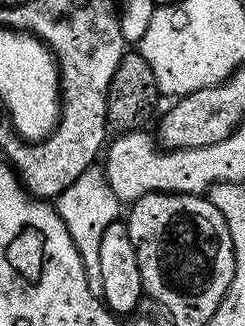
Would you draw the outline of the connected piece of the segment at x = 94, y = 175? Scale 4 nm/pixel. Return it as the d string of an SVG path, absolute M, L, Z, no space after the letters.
M96 165L85 169L65 193L61 193L58 199L54 200L53 206L59 212L61 221L65 221L65 229L69 229L69 237L73 237L73 245L77 245L77 253L81 253L81 261L85 265L85 281L89 281L90 291L102 296L103 286L101 285L101 237L105 229L120 218L119 207L121 200L113 193L109 185L104 168Z

